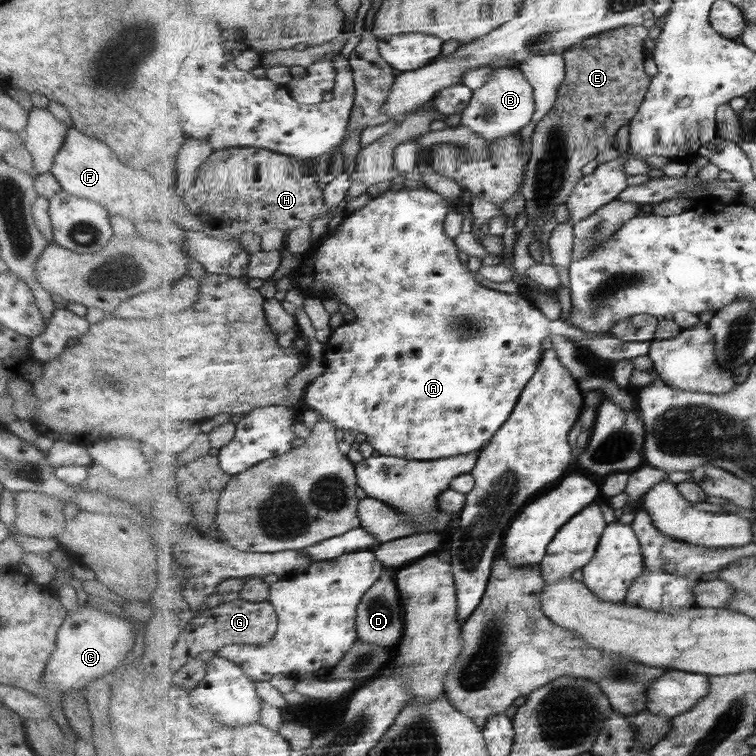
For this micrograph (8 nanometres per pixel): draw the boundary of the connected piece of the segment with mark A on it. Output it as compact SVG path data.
M426 185L414 190L402 189L400 191L385 191L375 198L371 198L365 206L358 211L347 214L341 224L333 231L327 231L320 242L308 250L309 257L303 266L297 267L295 277L297 288L301 288L307 297L335 298L339 303L347 305L355 315L351 322L334 329L329 341L318 351L323 355L327 364L325 374L315 379L306 390L302 406L319 412L329 422L333 422L338 430L344 432L362 432L366 435L366 442L385 457L398 457L417 461L442 460L470 453L481 453L495 437L495 434L509 420L516 409L521 395L529 381L535 376L541 359L543 358L543 340L547 336L559 334L569 338L578 346L585 346L593 352L594 358L607 359L608 361L632 360L637 356L650 354L651 341L629 342L615 338L611 334L587 333L579 329L577 325L564 321L563 319L548 320L545 314L535 305L533 301L520 291L505 293L504 291L492 290L477 282L475 274L459 258L459 248L455 240L445 230L447 215L450 211L450 203Z

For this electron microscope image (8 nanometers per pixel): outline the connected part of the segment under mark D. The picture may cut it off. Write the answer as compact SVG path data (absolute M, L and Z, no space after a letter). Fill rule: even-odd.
M394 577L380 580L358 606L358 638L385 648L399 645L404 634L404 607Z

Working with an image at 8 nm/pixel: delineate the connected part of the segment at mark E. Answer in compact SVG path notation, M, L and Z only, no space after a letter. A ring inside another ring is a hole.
M623 26L616 30L609 30L603 34L597 34L573 45L562 55L566 60L567 77L559 88L555 107L549 111L546 118L538 122L532 138L531 161L527 163L525 173L525 185L521 187L521 193L525 197L526 226L533 227L534 242L529 245L529 253L538 263L543 262L541 251L541 231L545 222L555 220L554 210L557 204L565 205L569 196L583 179L583 166L593 162L597 154L604 152L609 147L615 148L617 144L617 132L629 124L635 114L639 112L652 86L652 76L646 71L647 51L645 40L649 36L649 30L645 26Z

